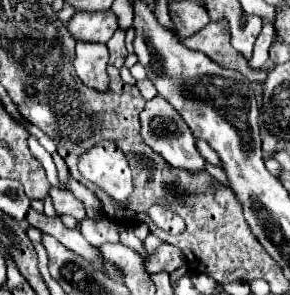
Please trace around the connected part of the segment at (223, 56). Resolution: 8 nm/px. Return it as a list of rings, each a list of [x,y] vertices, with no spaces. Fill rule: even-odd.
[[[223,18],[223,20],[217,20],[217,22],[209,22],[203,30],[199,30],[197,34],[185,38],[183,44],[191,50],[199,50],[199,52],[207,54],[219,66],[233,68],[233,70],[241,72],[251,82],[265,80],[267,78],[267,68],[259,68],[259,70],[251,68],[249,60],[243,58],[243,54],[239,54],[237,50],[233,50],[229,40],[231,40],[229,38],[229,24]]]

